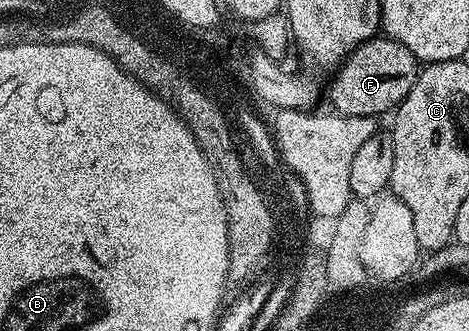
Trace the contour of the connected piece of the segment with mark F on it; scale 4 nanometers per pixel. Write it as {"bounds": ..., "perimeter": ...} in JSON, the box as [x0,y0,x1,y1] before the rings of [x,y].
{"bounds":[326,37,421,116],"perimeter":[[[387,37],[367,39],[345,57],[344,62],[331,76],[332,84],[329,87],[327,84],[326,99],[332,102],[331,110],[337,115],[387,116],[395,112],[406,93],[410,93],[414,81],[420,76],[420,68],[421,64],[414,57],[414,53],[406,49],[406,45]]]}

